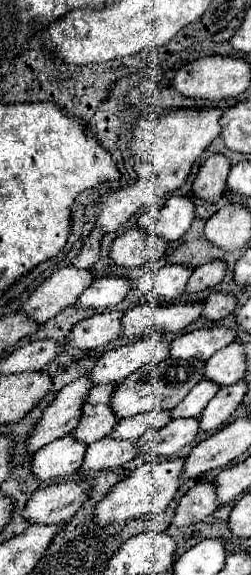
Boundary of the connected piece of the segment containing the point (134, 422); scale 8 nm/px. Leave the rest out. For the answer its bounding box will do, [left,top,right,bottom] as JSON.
[107,413,169,441]

